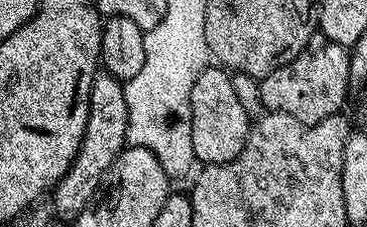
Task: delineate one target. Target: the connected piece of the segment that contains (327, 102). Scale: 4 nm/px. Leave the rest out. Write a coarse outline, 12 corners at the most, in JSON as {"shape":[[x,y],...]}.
{"shape":[[315,34],[260,85],[266,112],[303,125],[342,114],[349,51]]}

